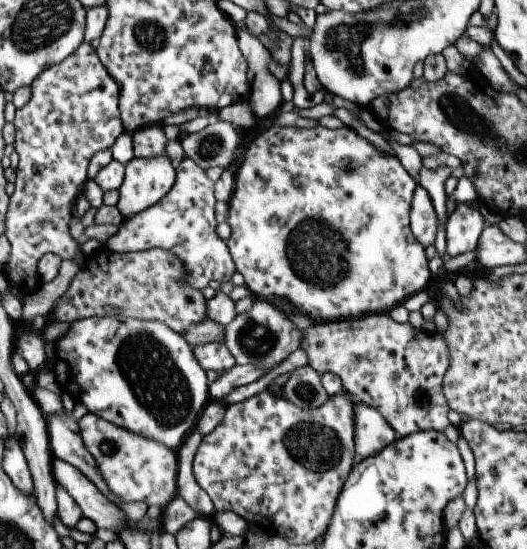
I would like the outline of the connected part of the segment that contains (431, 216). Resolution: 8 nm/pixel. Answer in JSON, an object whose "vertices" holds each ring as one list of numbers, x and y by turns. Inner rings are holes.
{"vertices":[[422,186,414,188,410,205,408,223,411,234,424,248,433,245,437,219,431,199]]}

